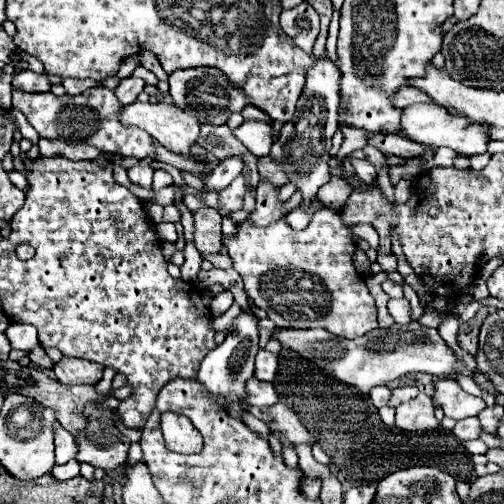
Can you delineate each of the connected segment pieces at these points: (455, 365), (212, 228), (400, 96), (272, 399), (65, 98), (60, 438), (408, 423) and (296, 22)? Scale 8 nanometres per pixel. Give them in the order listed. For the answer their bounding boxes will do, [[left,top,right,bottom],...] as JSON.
[[271,322,493,392],[195,208,223,254],[393,88,433,108],[245,378,279,408],[13,86,207,182],[53,422,75,462],[397,392,439,432],[281,2,319,54]]

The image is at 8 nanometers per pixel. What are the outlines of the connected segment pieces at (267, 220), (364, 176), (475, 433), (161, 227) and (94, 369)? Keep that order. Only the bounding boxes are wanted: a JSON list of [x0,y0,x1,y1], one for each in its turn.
[[249,182,283,226],[351,158,377,184],[451,418,481,440],[157,222,177,242],[53,358,103,386]]

